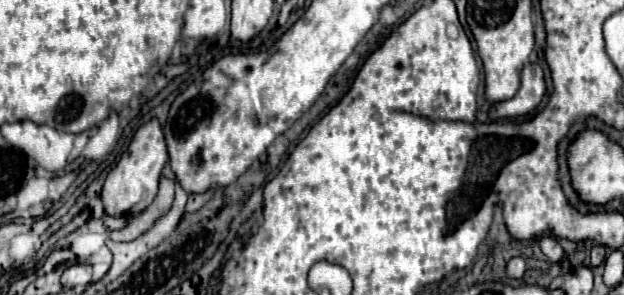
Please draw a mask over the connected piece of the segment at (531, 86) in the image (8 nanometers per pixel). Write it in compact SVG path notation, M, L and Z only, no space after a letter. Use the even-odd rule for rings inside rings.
M528 64L522 70L522 84L514 98L498 102L490 108L490 118L514 118L532 112L546 94L546 82L544 82L544 70L540 64Z

